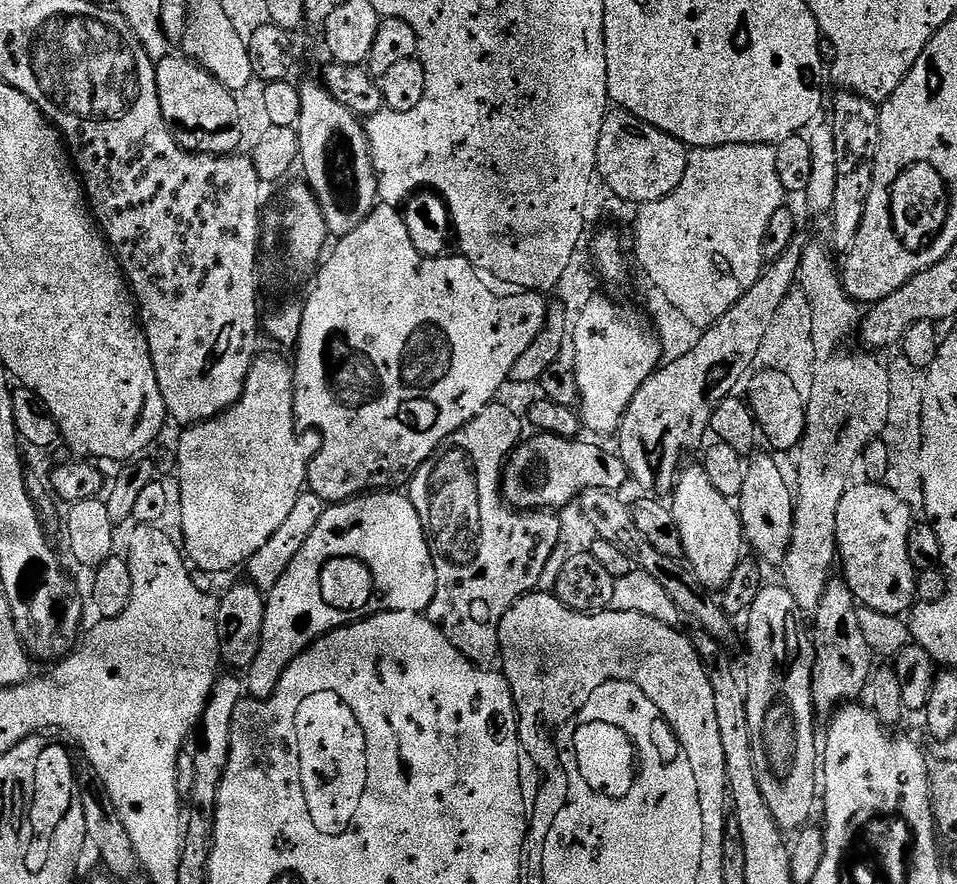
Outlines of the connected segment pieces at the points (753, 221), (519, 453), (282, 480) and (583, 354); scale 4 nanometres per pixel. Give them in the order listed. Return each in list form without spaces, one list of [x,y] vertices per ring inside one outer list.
[[[727,144],[726,146],[718,146],[717,148],[693,148],[688,153],[686,174],[682,174],[682,182],[678,182],[676,189],[669,196],[662,198],[658,202],[639,205],[637,212],[640,213],[636,216],[635,263],[637,260],[640,263],[641,270],[648,275],[647,283],[658,286],[666,294],[671,305],[676,306],[686,318],[699,326],[712,324],[718,318],[722,318],[722,314],[726,314],[731,310],[744,297],[746,290],[750,290],[750,286],[754,286],[754,282],[758,282],[761,272],[766,267],[764,251],[762,250],[766,226],[770,226],[770,218],[774,218],[774,214],[779,208],[785,207],[786,200],[784,199],[786,199],[786,193],[782,182],[778,178],[776,149],[773,145]]]
[[[548,432],[532,434],[532,437],[521,439],[515,450],[510,453],[504,462],[502,477],[502,495],[504,503],[510,508],[527,510],[529,512],[543,512],[545,510],[560,510],[568,503],[579,501],[583,492],[591,488],[603,488],[605,492],[619,493],[624,483],[629,483],[628,467],[624,460],[615,451],[607,452],[596,444],[587,444],[584,438],[567,440],[552,436]]]
[[[261,351],[252,362],[250,374],[246,374],[238,403],[213,420],[185,427],[180,441],[174,444],[176,472],[180,476],[180,528],[184,531],[182,548],[195,567],[223,574],[254,559],[267,544],[269,547],[275,541],[278,526],[286,522],[290,510],[294,510],[294,502],[298,502],[305,492],[310,456],[300,445],[301,433],[296,427],[295,373],[289,357],[287,360],[276,352]]]
[[[597,294],[593,300],[586,302],[586,310],[575,317],[570,328],[570,352],[576,355],[574,367],[580,395],[578,415],[583,427],[592,432],[615,433],[642,382],[646,382],[646,378],[650,378],[662,364],[660,338],[649,317],[643,311],[640,313],[628,304],[619,304],[604,294]]]

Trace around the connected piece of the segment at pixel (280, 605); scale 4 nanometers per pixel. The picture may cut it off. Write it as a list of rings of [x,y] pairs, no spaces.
[[[377,490],[356,496],[353,500],[343,500],[341,504],[328,504],[322,518],[318,518],[318,526],[314,526],[314,530],[310,530],[310,538],[306,538],[306,542],[302,542],[302,550],[298,550],[298,554],[294,554],[294,562],[290,562],[290,566],[286,566],[286,574],[276,576],[274,582],[276,585],[273,586],[272,593],[270,591],[267,593],[264,602],[264,621],[262,622],[262,638],[258,646],[258,658],[254,658],[254,662],[246,670],[246,692],[253,700],[268,700],[274,694],[282,674],[286,674],[290,662],[294,662],[295,657],[301,656],[312,643],[326,633],[332,632],[335,628],[345,628],[347,624],[355,624],[356,621],[369,616],[377,616],[379,612],[427,613],[436,589],[434,562],[430,554],[430,546],[426,542],[424,527],[418,518],[418,510],[414,510],[407,495],[396,490]]]

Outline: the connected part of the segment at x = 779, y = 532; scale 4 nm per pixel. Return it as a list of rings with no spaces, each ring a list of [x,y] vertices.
[[[753,455],[747,461],[746,482],[742,482],[742,490],[738,497],[740,521],[744,527],[744,539],[747,547],[757,552],[765,565],[783,565],[788,548],[792,545],[792,513],[794,511],[794,492],[790,480],[784,477],[782,469],[776,465],[777,457]]]

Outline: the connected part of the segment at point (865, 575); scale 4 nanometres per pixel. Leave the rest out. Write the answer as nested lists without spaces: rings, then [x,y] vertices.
[[[853,483],[842,494],[842,502],[838,502],[838,522],[836,523],[836,546],[838,560],[844,563],[844,576],[849,590],[857,601],[865,608],[873,608],[882,614],[900,616],[907,613],[917,603],[916,577],[918,569],[910,562],[910,554],[906,550],[908,535],[914,523],[909,501],[885,483]]]

